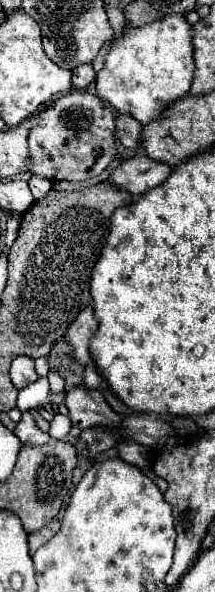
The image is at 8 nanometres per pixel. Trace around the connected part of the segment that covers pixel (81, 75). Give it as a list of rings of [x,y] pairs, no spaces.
[[[81,64],[79,68],[73,70],[73,78],[71,78],[71,82],[73,82],[73,88],[77,88],[77,90],[85,90],[85,88],[93,82],[93,78],[95,78],[93,66],[91,66],[91,64]]]

